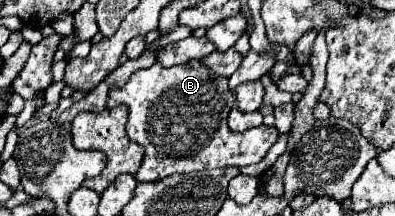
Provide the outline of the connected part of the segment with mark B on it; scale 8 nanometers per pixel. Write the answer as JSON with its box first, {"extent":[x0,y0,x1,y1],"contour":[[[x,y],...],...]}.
{"extent":[107,59,279,181],"contour":[[[197,59],[169,69],[155,63],[149,69],[133,73],[127,85],[109,93],[107,107],[121,103],[129,105],[129,139],[145,147],[143,165],[135,175],[137,181],[159,181],[173,173],[253,165],[267,155],[279,137],[279,131],[267,125],[245,133],[229,131],[227,115],[235,103],[235,95],[229,93],[225,77],[215,75]]]}

